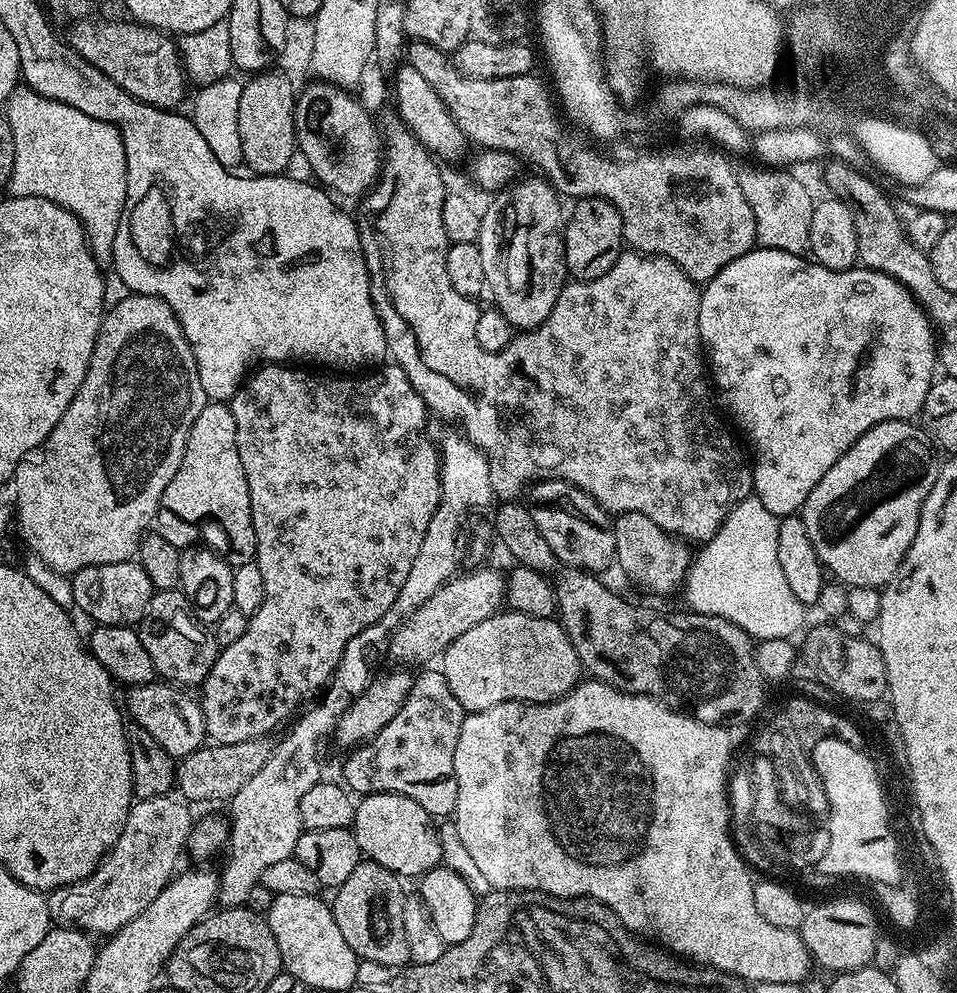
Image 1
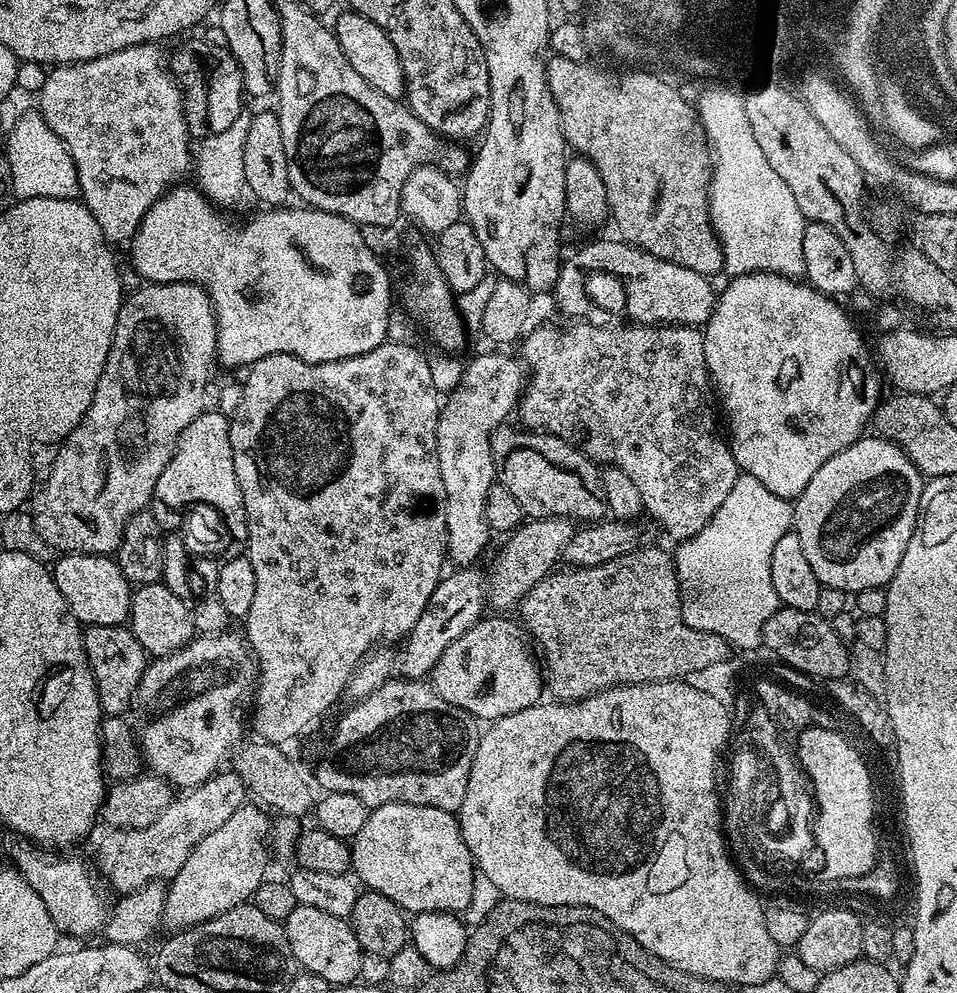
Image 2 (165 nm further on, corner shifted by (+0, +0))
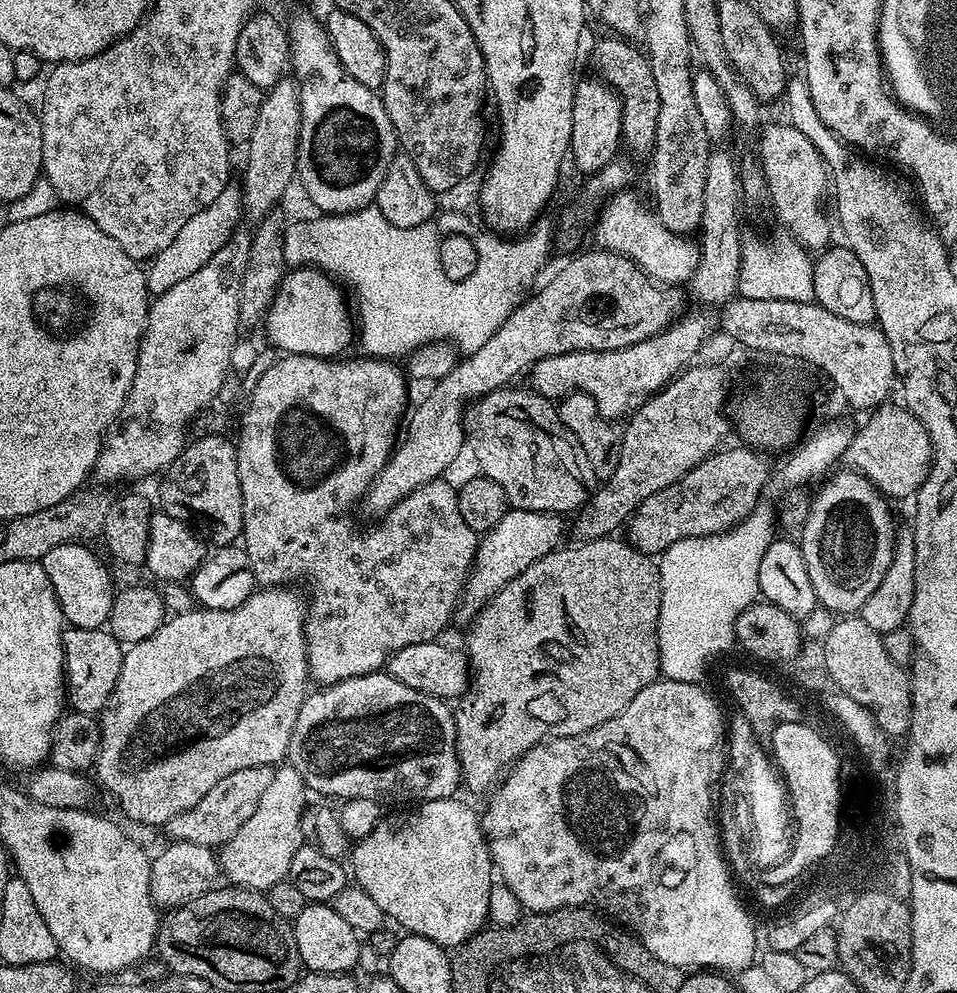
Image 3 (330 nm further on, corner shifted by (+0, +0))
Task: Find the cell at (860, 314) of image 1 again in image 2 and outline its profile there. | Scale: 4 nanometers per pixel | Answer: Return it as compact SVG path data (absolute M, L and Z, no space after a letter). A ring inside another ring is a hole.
M770 272L746 273L744 276L731 277L727 282L729 284L724 289L722 287L719 289L714 310L710 314L707 324L702 328L708 379L715 395L716 392L720 395L720 404L724 407L725 418L728 419L726 436L730 441L737 468L741 473L758 478L758 482L762 482L762 486L766 486L766 490L770 490L770 494L778 494L778 498L792 502L802 494L802 490L806 490L810 478L814 478L814 474L818 474L822 462L834 458L834 454L846 450L846 446L850 446L855 440L859 440L861 436L865 435L867 428L864 427L867 424L869 427L870 421L875 417L876 407L882 402L882 395L880 396L882 376L874 363L870 344L864 341L863 334L856 329L853 313L839 299L827 296L825 292L819 292L817 288L807 282Z

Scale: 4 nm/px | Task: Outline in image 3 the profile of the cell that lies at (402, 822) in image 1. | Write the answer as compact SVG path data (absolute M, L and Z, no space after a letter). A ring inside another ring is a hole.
M460 798L426 800L397 812L400 812L397 816L385 815L378 826L366 834L366 838L355 841L350 852L351 875L359 888L378 902L385 917L389 921L397 920L405 933L425 936L446 950L455 950L489 923L494 869L488 843L484 841L484 829L480 826L480 816L477 809L475 812Z

